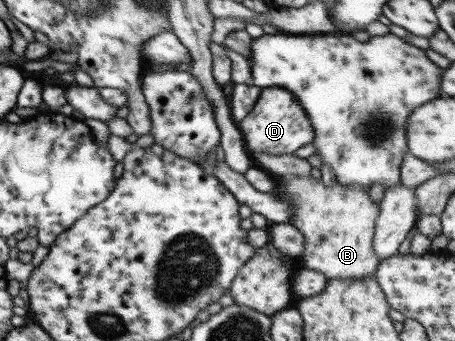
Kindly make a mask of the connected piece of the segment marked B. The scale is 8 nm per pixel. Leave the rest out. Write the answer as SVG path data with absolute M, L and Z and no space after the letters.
M282 175L275 176L276 189L282 201L290 203L292 218L290 223L304 235L304 253L299 260L304 263L304 268L322 272L326 279L368 279L377 272L379 259L374 253L372 243L376 226L376 217L380 213L380 202L370 198L370 188L348 188L336 182L333 186L325 186L322 180L310 176Z

